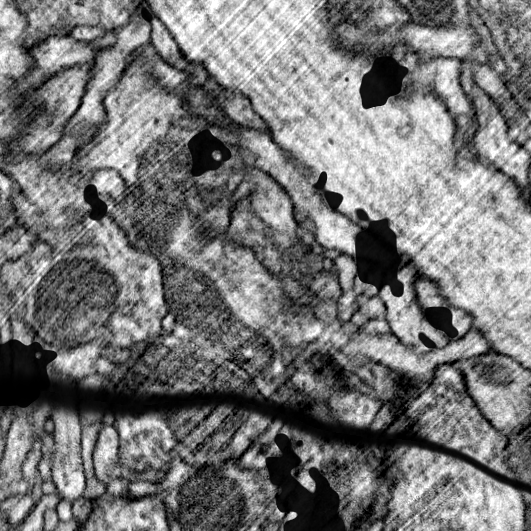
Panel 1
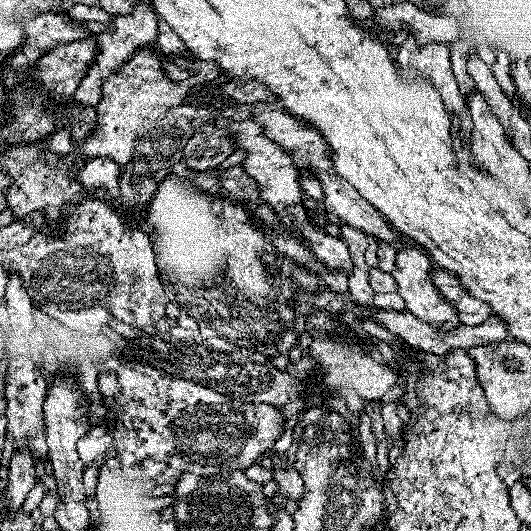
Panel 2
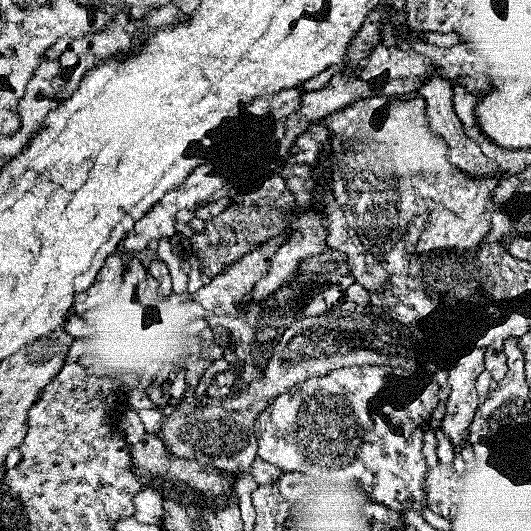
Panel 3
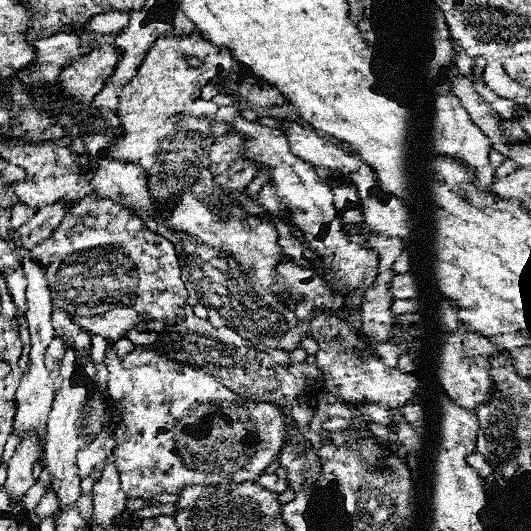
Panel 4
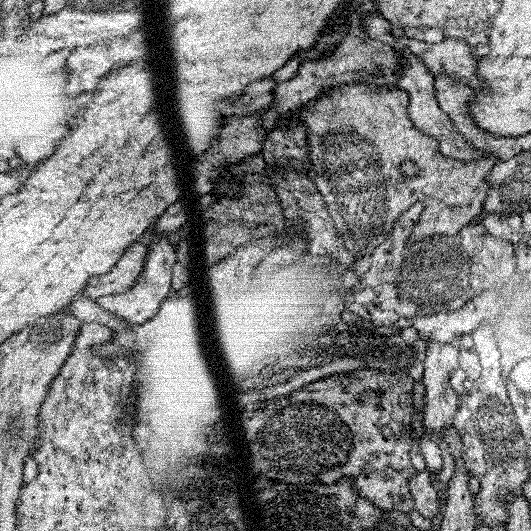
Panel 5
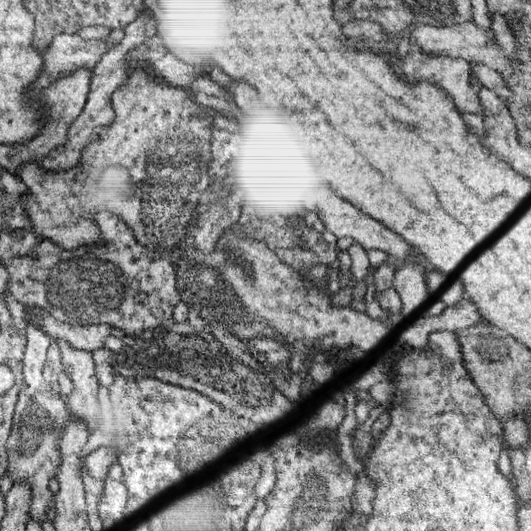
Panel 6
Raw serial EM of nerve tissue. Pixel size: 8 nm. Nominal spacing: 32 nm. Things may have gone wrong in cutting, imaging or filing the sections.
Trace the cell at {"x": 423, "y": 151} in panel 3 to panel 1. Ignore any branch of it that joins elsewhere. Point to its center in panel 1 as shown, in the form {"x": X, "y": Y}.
{"x": 156, "y": 159}

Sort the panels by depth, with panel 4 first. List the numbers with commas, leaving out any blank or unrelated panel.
4, 2, 1, 6, 5, 3

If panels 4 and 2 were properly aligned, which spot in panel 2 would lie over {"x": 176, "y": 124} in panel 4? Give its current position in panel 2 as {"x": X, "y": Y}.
{"x": 154, "y": 122}

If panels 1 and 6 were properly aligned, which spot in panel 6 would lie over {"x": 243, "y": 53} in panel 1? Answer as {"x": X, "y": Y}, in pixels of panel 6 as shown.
{"x": 249, "y": 45}

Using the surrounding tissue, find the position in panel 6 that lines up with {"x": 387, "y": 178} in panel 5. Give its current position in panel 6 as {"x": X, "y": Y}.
{"x": 138, "y": 183}

